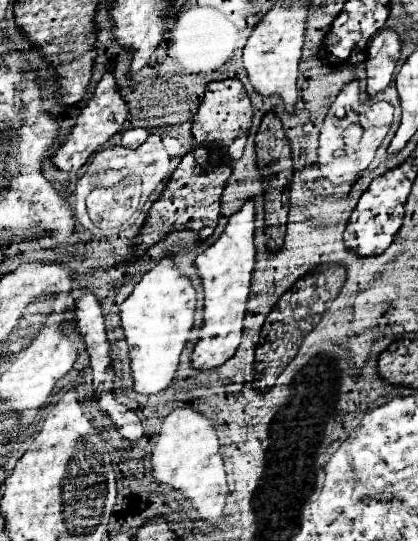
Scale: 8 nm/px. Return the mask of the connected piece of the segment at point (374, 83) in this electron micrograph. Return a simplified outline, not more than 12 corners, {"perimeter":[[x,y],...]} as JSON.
{"perimeter":[[391,29],[369,41],[365,69],[371,97],[391,83],[401,43]]}

